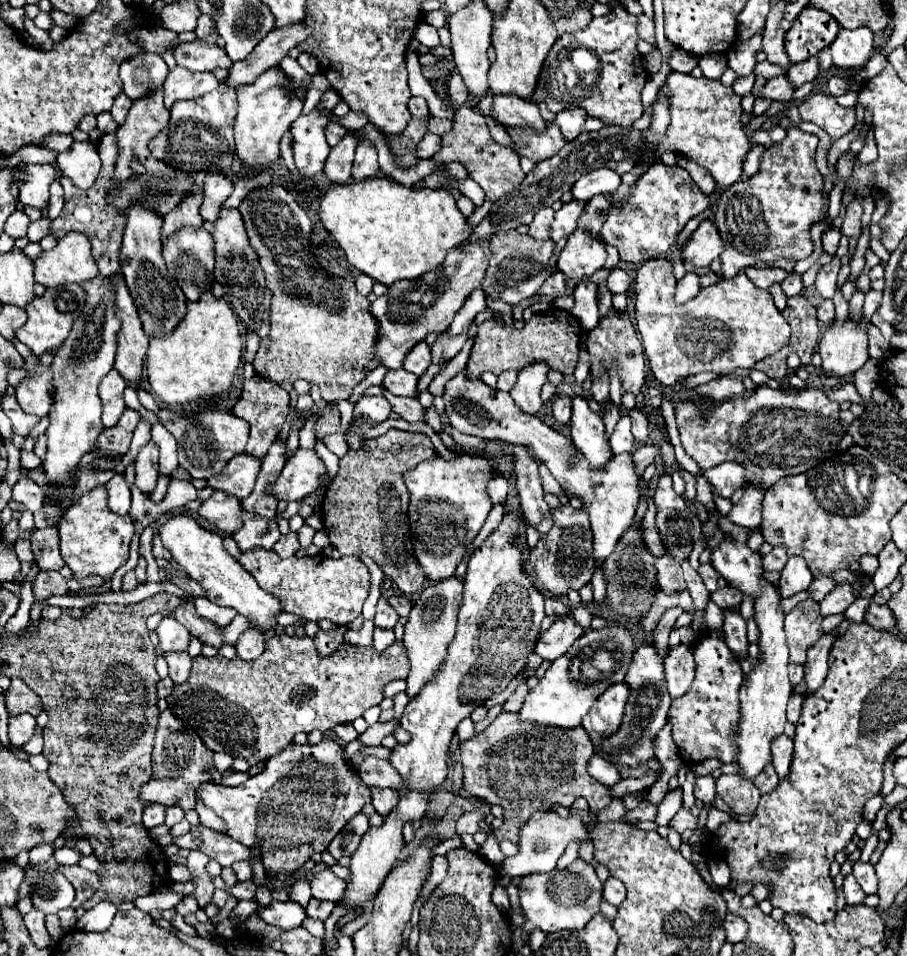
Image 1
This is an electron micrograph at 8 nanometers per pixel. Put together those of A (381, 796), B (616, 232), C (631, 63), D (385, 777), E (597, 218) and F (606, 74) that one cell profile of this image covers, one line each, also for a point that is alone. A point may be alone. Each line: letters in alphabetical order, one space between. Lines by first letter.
A
B
C F
D
E

